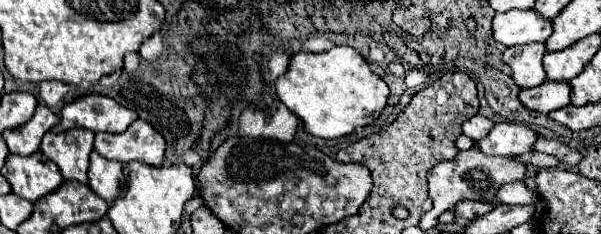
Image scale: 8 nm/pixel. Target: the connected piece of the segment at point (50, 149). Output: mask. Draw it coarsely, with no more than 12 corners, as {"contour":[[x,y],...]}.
{"contour":[[90,130],[48,132],[40,150],[88,184]]}

